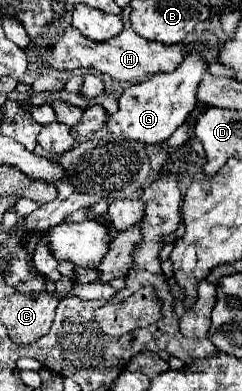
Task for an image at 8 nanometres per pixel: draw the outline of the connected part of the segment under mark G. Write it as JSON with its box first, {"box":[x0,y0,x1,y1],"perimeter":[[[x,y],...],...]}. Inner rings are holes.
{"box":[107,52,207,146],"perimeter":[[[191,52],[187,58],[177,66],[171,74],[153,74],[149,80],[141,84],[129,86],[119,96],[119,110],[115,114],[107,116],[107,128],[113,138],[123,136],[125,140],[139,142],[143,146],[163,142],[167,140],[189,116],[189,112],[195,108],[197,98],[197,86],[207,70],[207,62],[203,54]]]}

